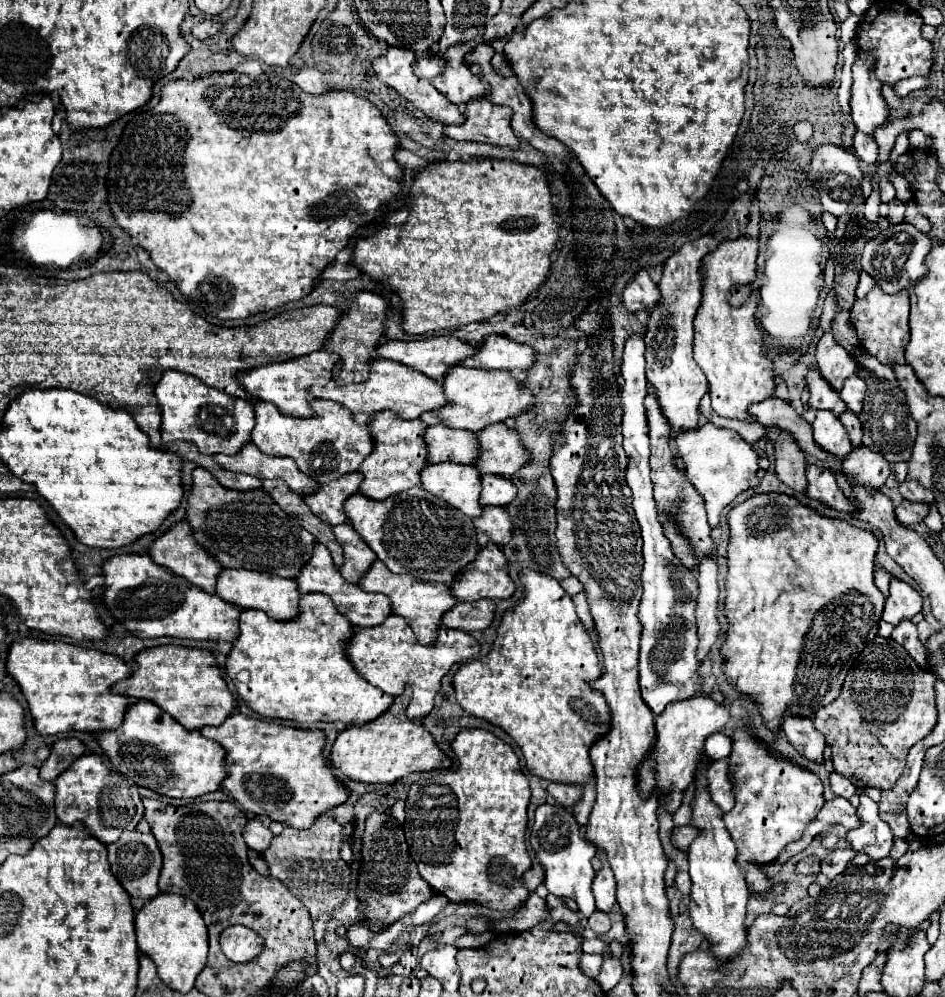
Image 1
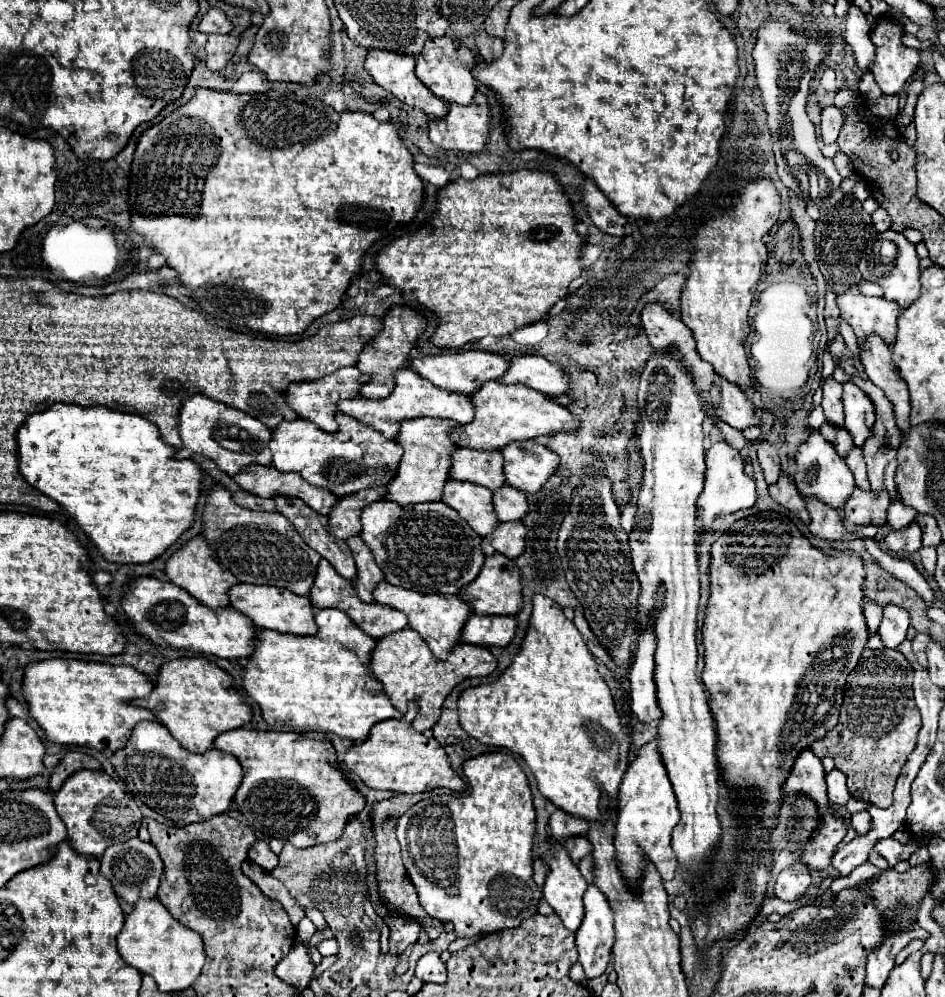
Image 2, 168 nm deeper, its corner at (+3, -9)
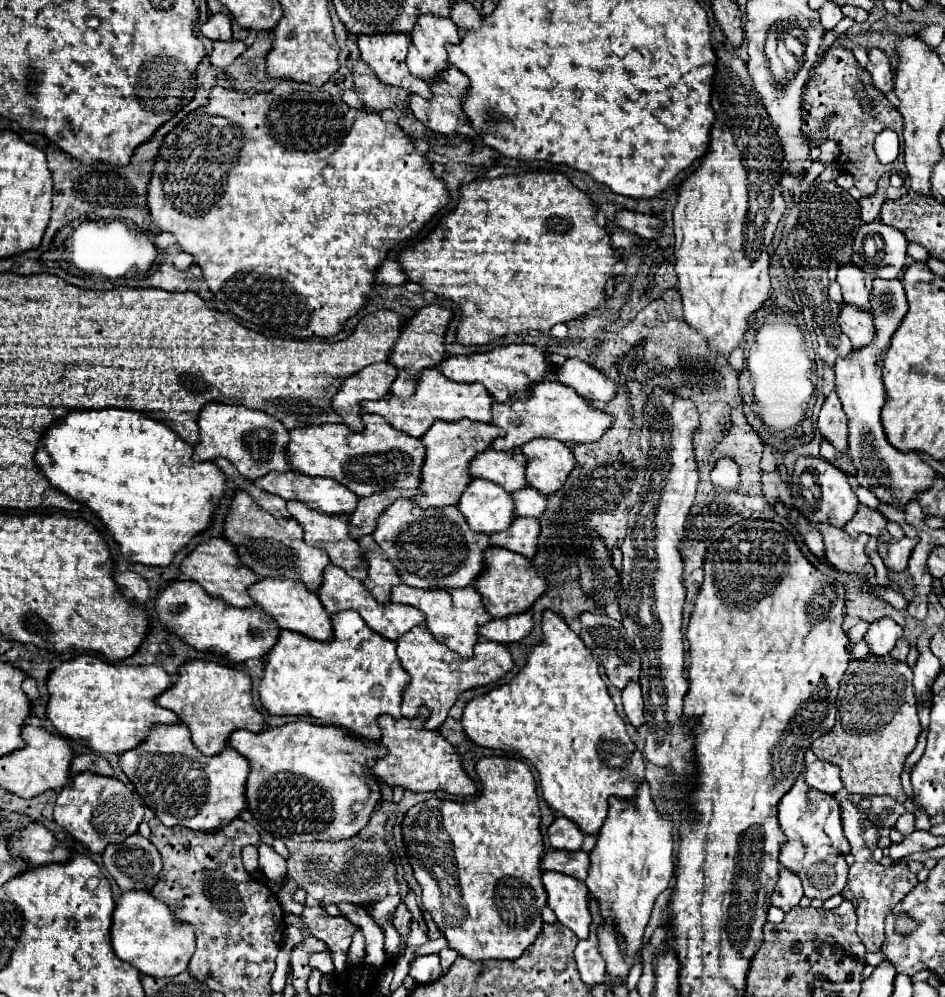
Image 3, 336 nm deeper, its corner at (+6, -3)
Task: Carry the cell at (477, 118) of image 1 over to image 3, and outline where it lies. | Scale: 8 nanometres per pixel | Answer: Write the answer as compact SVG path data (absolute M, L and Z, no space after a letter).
M451 66L441 82L431 82L433 98L423 100L421 96L411 96L409 108L415 118L421 120L429 130L443 136L457 134L459 126L467 122L467 116L461 108L461 100L467 88L469 78L461 70Z

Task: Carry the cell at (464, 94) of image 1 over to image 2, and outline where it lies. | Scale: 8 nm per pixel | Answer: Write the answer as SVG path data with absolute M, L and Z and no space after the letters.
M442 36L442 38L432 38L426 40L420 56L416 56L416 76L420 82L424 82L426 88L432 90L434 96L446 100L446 102L456 102L456 104L470 104L474 94L476 94L476 84L474 76L466 66L472 66L474 54L458 40Z

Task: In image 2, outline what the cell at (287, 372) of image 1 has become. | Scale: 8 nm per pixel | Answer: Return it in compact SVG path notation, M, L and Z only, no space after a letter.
M340 368L336 370L334 374L322 378L322 380L316 380L316 382L302 382L302 384L290 384L288 392L284 394L286 396L286 402L296 410L298 416L302 416L304 420L310 420L314 422L318 428L326 430L326 432L336 432L336 428L340 428L334 420L338 408L336 404L340 400L348 400L348 398L358 398L360 396L360 388L362 384L366 384L368 376L364 376L358 368Z

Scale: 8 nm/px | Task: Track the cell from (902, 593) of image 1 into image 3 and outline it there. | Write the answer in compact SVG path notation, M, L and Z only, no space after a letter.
M881 618L877 622L873 622L865 634L865 640L871 646L871 654L877 656L885 656L891 652L891 648L895 646L895 642L903 636L903 628L891 620L891 618Z

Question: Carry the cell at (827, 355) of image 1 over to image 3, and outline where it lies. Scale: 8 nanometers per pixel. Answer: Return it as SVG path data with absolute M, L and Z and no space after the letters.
M835 390L825 398L821 406L817 428L825 438L829 438L829 442L833 442L833 446L847 452L847 418Z

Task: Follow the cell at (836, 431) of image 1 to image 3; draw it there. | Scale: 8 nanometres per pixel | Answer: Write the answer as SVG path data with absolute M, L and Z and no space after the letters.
M799 456L789 486L795 498L795 508L799 508L801 514L809 518L809 522L829 522L833 526L843 528L845 522L857 512L859 500L851 490L847 474L823 458Z

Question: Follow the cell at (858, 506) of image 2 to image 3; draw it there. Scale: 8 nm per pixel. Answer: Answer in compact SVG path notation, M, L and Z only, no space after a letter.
M859 504L855 516L845 524L845 532L849 536L857 536L861 532L865 534L871 534L871 536L877 536L879 540L887 542L891 540L889 532L887 532L887 518L879 512L879 510L871 510L867 508L865 504Z

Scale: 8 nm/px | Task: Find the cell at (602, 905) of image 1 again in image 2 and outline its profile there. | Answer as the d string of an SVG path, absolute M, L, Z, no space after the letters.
M588 888L584 894L586 916L576 932L578 962L582 964L588 980L602 976L610 962L614 944L612 910L606 896L598 888Z

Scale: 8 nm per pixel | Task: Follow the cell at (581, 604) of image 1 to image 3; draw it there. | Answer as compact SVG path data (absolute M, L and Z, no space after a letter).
M583 612L583 614L579 614L579 622L581 622L581 640L597 656L597 660L605 668L609 682L615 688L623 690L629 684L629 680L639 680L641 660L633 646L633 640L627 636L621 622L605 616L605 614L599 614L599 612Z

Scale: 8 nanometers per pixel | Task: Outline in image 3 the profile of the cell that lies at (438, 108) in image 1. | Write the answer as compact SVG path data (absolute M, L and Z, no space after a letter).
M377 34L377 38L359 36L357 44L361 50L361 60L375 70L375 76L383 84L399 86L409 94L417 94L427 100L433 98L429 84L421 82L421 78L413 78L405 66L411 38L405 38L403 34Z

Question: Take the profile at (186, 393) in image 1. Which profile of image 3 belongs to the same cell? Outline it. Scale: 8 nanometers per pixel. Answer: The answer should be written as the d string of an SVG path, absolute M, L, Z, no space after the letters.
M207 402L197 418L199 424L199 442L193 446L193 462L213 460L217 456L227 458L239 474L253 480L261 474L267 474L269 470L285 472L289 470L289 464L285 462L285 454L281 454L281 446L289 440L289 432L283 428L283 424L259 410L249 410L239 404L223 404L223 402Z

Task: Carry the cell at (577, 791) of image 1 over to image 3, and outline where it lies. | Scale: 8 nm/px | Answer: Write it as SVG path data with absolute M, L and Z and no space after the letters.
M557 816L553 820L553 824L549 826L547 834L549 834L551 846L557 850L579 850L583 844L583 838L585 838L585 834L579 830L579 826L565 816Z

